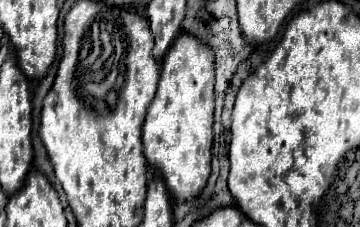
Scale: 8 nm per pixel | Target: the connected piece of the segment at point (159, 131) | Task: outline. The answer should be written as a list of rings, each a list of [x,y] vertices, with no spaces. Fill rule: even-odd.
[[[182,32],[172,44],[172,52],[164,56],[164,64],[160,70],[160,82],[152,104],[148,106],[144,126],[142,126],[142,144],[144,156],[148,164],[156,166],[156,170],[164,176],[170,194],[178,200],[190,200],[200,194],[210,176],[210,160],[212,160],[212,124],[214,124],[214,56],[212,48],[200,44],[188,32]]]

